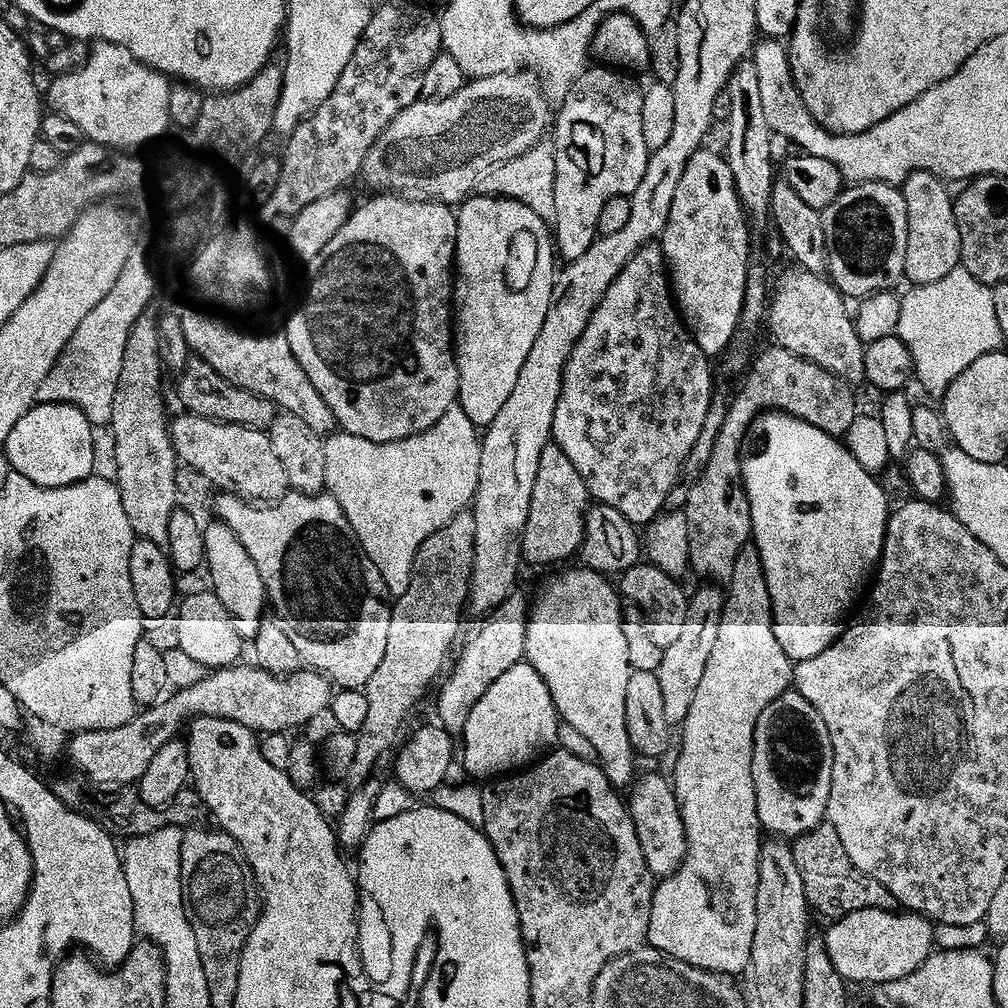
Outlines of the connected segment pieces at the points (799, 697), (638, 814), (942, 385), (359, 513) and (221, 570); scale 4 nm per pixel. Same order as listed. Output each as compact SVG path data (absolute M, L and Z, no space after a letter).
M797 690L783 692L777 700L771 700L758 718L754 734L754 790L758 802L758 818L765 833L773 832L773 837L795 842L800 837L812 832L819 824L825 823L832 789L832 771L834 770L834 750L830 734L825 732L820 723L820 711Z
M656 772L650 773L649 776L642 776L630 788L632 820L636 824L638 842L642 846L646 866L650 866L653 877L667 878L680 869L688 853L686 826L682 822L682 810L678 806L673 781L669 777L667 780L666 777L659 776Z
M963 266L954 269L942 282L921 285L912 289L901 299L902 315L899 319L897 337L911 353L914 376L921 386L936 400L943 399L948 388L969 366L988 353L999 351L1004 344L996 310L993 291L979 284Z
M459 406L446 410L434 427L405 440L379 444L343 430L325 439L327 491L342 506L393 597L401 596L412 581L416 555L426 538L475 501L481 447L481 433Z
M222 522L207 525L204 528L204 541L206 542L206 561L207 571L212 571L212 584L217 598L228 607L228 611L236 617L237 621L244 620L259 621L262 613L265 611L266 591L264 588L264 576L258 574L258 566L250 558L246 546Z

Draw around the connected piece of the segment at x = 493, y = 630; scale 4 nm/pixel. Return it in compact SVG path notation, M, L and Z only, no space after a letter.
M513 594L503 600L496 608L487 613L468 632L464 640L464 649L448 676L448 681L440 688L440 701L436 708L440 711L439 723L453 738L463 733L466 722L470 722L470 714L478 702L494 686L494 682L513 664L519 664L525 659L528 643L528 617L530 615L530 600L519 594Z

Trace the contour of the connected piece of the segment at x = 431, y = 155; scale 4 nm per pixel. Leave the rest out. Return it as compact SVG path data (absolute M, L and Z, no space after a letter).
M519 70L494 74L481 80L465 83L458 94L445 100L421 98L402 110L388 129L374 142L366 155L362 181L376 194L403 196L405 200L426 200L433 204L463 205L481 187L482 178L493 168L532 151L549 135L554 124L554 108L544 97L541 81L531 71Z

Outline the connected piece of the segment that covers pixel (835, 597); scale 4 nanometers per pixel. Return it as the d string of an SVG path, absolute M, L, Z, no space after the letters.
M765 410L759 413L752 421L750 436L751 439L754 438L756 441L753 442L752 449L750 449L750 444L746 455L743 457L742 471L744 473L744 488L748 492L748 501L752 511L752 540L762 558L762 566L766 574L766 586L770 590L770 598L772 599L772 618L778 629L778 635L781 641L787 642L789 645L791 645L790 643L800 644L803 640L808 640L811 636L826 631L855 602L860 587L867 580L869 583L870 577L877 571L880 558L884 555L884 539L888 533L890 515L888 496L884 493L883 486L876 481L879 479L873 473L867 472L850 455L847 447L837 437L826 434L818 426L812 426L810 422L791 416L789 412Z

